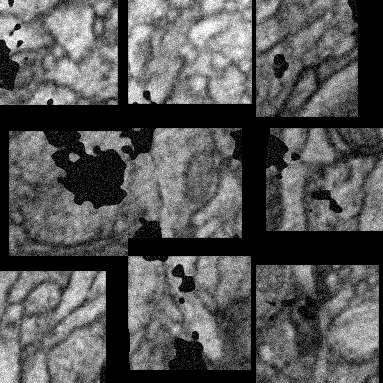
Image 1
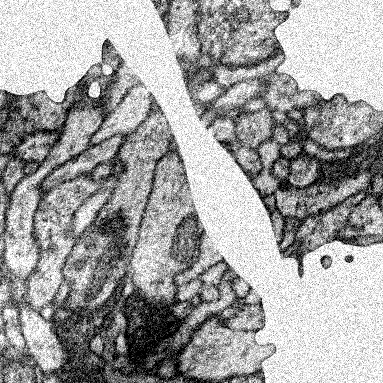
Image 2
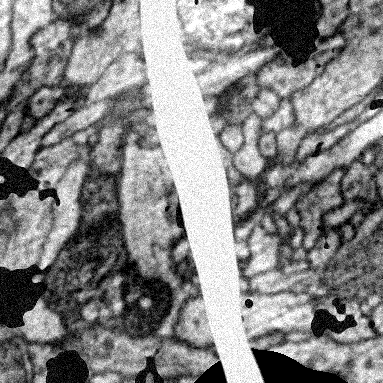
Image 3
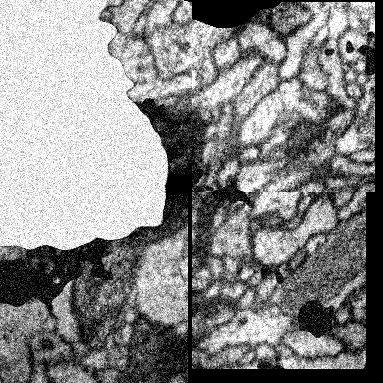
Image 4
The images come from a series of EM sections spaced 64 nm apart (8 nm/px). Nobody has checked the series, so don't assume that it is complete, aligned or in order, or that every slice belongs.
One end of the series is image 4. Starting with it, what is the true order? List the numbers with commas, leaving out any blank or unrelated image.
4, 3, 2, 1

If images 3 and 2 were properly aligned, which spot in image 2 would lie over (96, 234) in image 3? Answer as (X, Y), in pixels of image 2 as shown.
(106, 267)

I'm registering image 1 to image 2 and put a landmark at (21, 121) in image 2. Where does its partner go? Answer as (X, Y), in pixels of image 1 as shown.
(321, 225)

